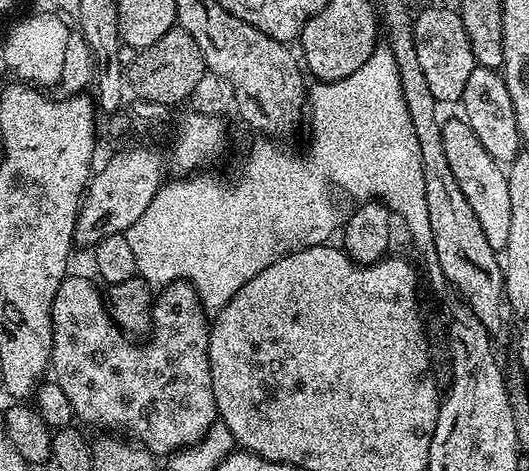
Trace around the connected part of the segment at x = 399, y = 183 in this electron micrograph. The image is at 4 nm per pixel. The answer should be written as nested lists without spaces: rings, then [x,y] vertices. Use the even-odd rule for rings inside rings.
[[[379,45],[374,48],[372,57],[356,69],[348,77],[340,81],[331,83],[315,82],[308,91],[308,127],[310,123],[310,156],[307,159],[300,159],[296,155],[285,155],[282,152],[281,142],[271,141],[269,138],[259,138],[259,143],[250,151],[250,156],[246,159],[246,172],[238,179],[235,187],[226,187],[226,183],[214,173],[190,173],[185,177],[178,177],[175,183],[163,182],[159,187],[156,197],[152,197],[152,205],[144,209],[140,216],[140,221],[132,229],[132,242],[136,253],[136,265],[138,275],[145,279],[147,283],[155,288],[161,289],[167,283],[174,283],[178,279],[185,279],[196,289],[200,297],[202,307],[207,313],[217,313],[221,307],[228,305],[228,301],[239,289],[256,277],[264,269],[268,269],[270,263],[275,263],[281,255],[289,255],[291,251],[299,251],[305,247],[316,247],[327,242],[326,239],[335,231],[340,223],[338,211],[334,208],[334,195],[330,192],[330,183],[335,183],[338,187],[343,187],[350,195],[360,195],[359,197],[369,197],[371,200],[381,200],[395,216],[402,218],[404,226],[410,230],[410,235],[414,238],[414,247],[428,261],[434,259],[434,242],[432,241],[432,225],[428,222],[428,201],[424,197],[424,165],[422,164],[422,154],[420,153],[420,141],[416,139],[416,129],[412,127],[412,117],[408,115],[408,105],[404,103],[404,89],[400,89],[400,73],[396,69],[396,57],[392,57],[389,46]]]

